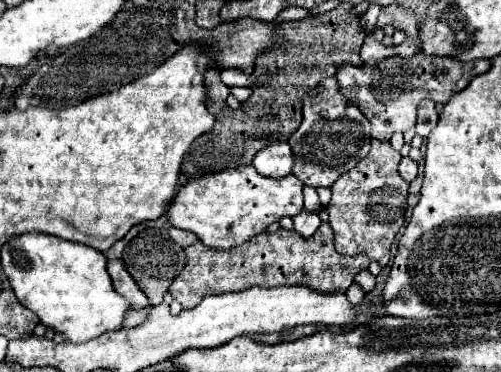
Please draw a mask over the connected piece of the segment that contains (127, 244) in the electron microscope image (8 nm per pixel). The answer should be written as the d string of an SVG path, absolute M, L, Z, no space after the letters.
M159 217L155 221L139 223L139 225L131 227L131 231L123 239L119 239L107 251L103 251L103 255L107 259L121 259L121 261L125 261L125 269L135 279L139 289L147 295L151 305L163 303L165 291L169 289L169 285L173 283L173 279L179 275L179 271L185 265L185 253L183 253L183 249L179 245L175 245L171 241L171 237L167 233L169 227L171 225L169 225L169 221L165 217Z

